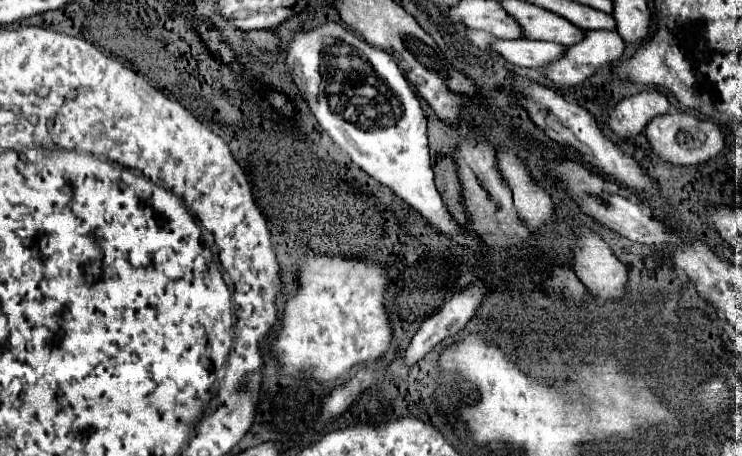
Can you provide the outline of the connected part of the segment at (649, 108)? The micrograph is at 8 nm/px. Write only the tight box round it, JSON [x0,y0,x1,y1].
[610,91,670,139]

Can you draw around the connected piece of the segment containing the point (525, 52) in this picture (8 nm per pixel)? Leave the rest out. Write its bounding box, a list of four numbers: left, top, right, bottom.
[492,39,566,67]

